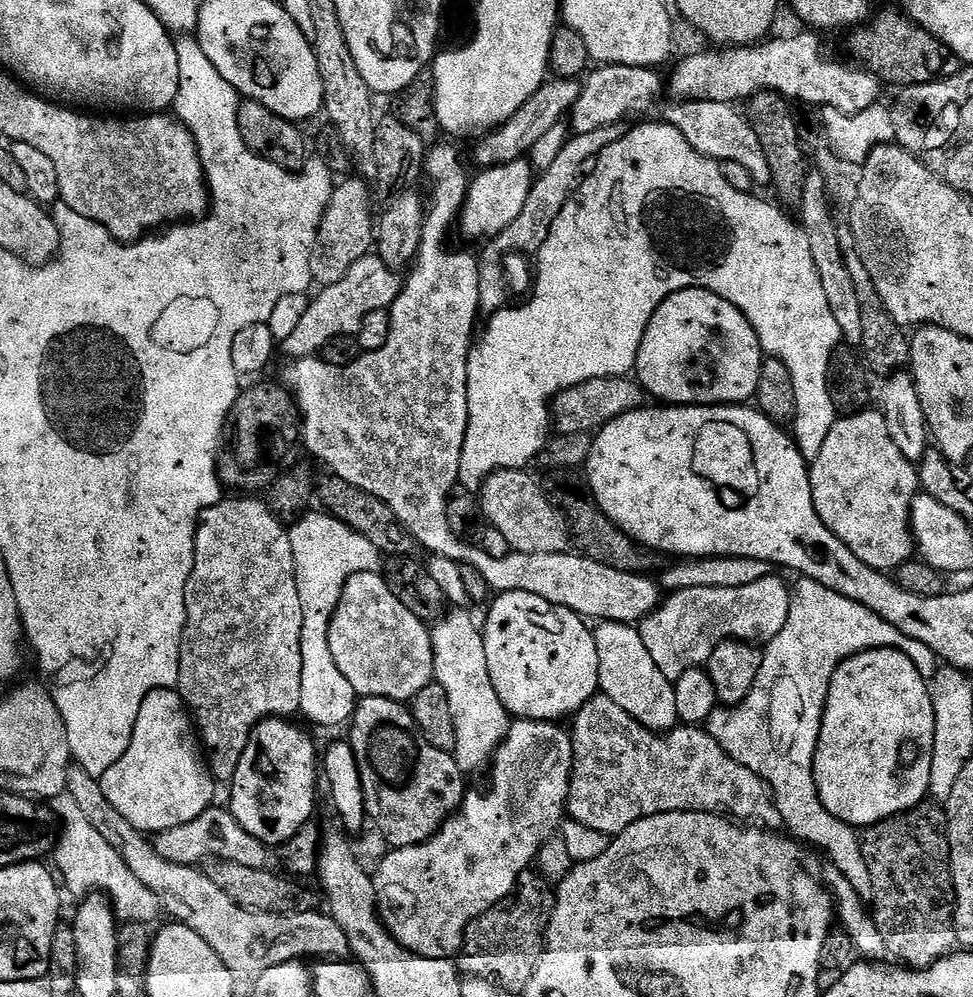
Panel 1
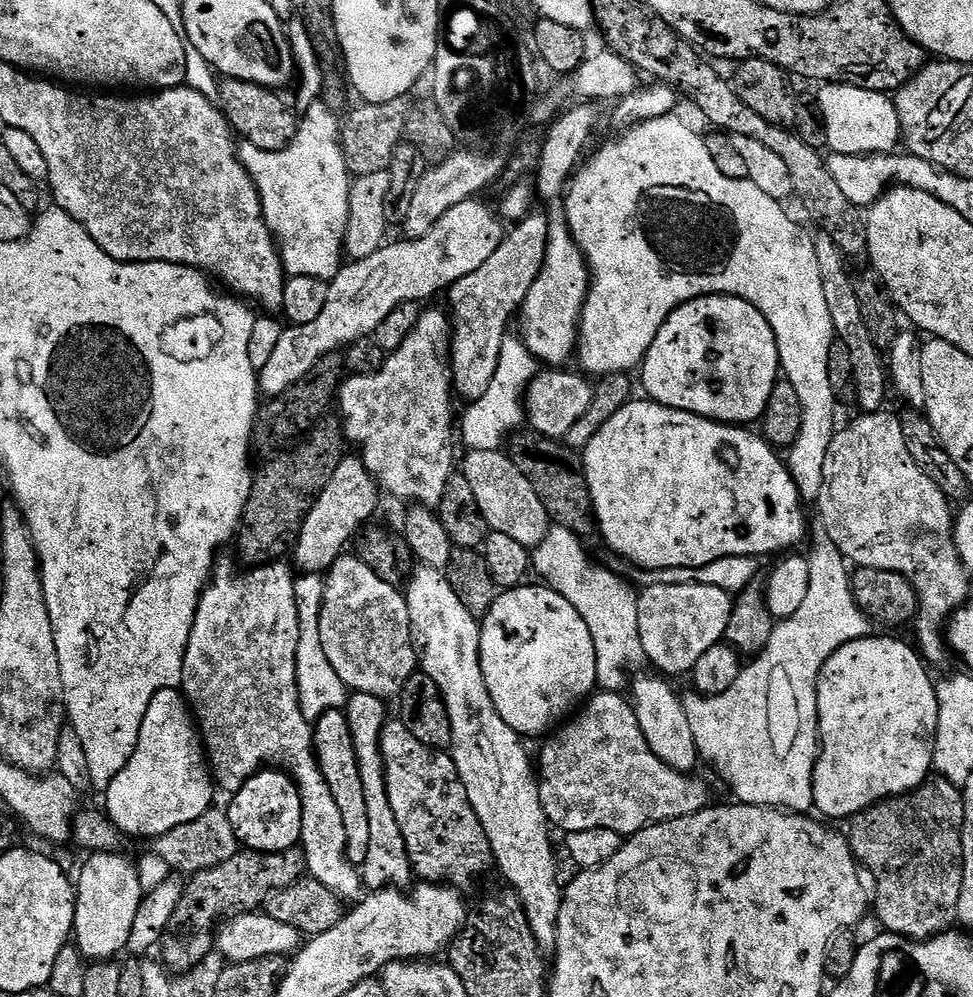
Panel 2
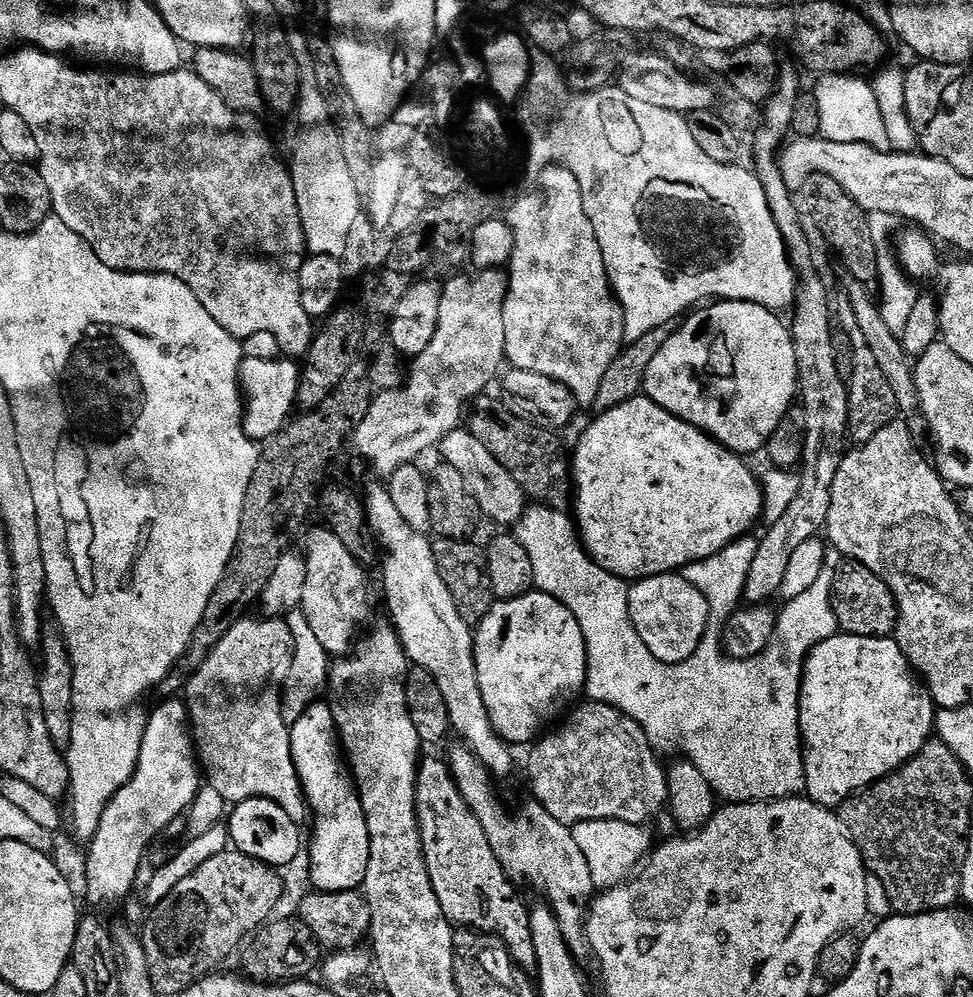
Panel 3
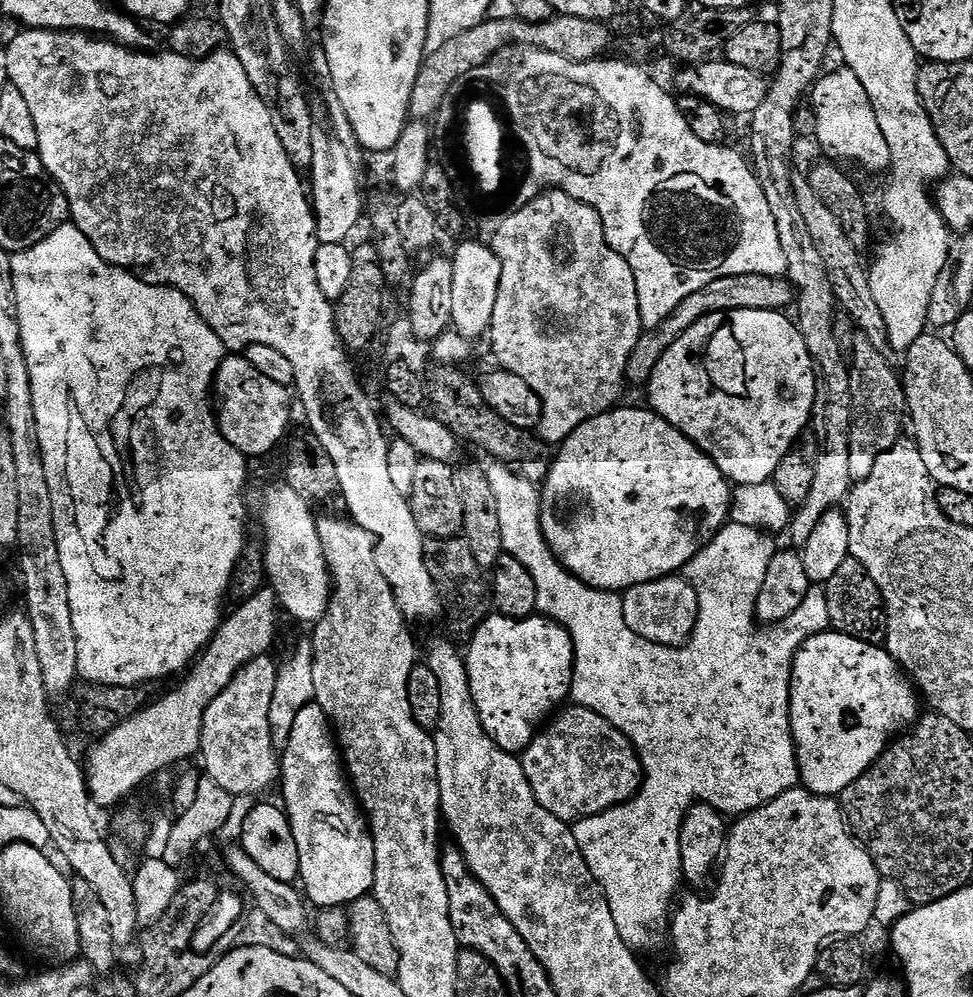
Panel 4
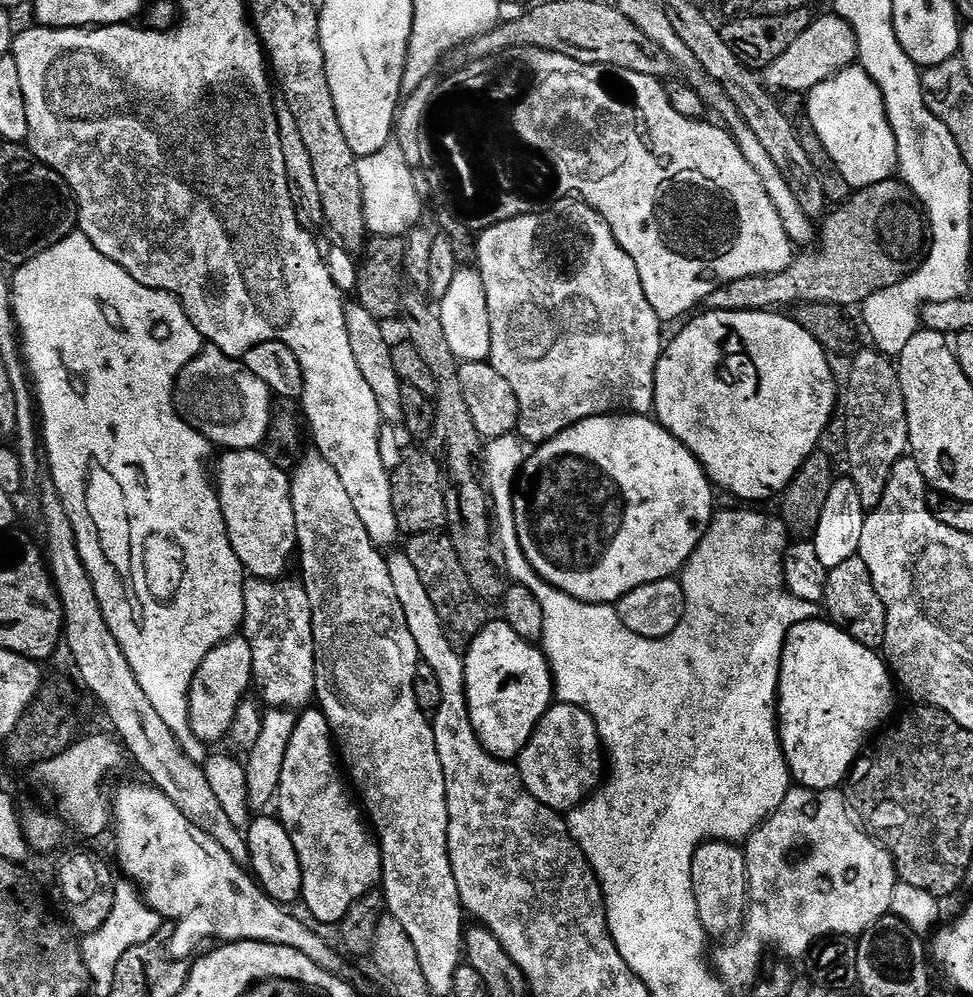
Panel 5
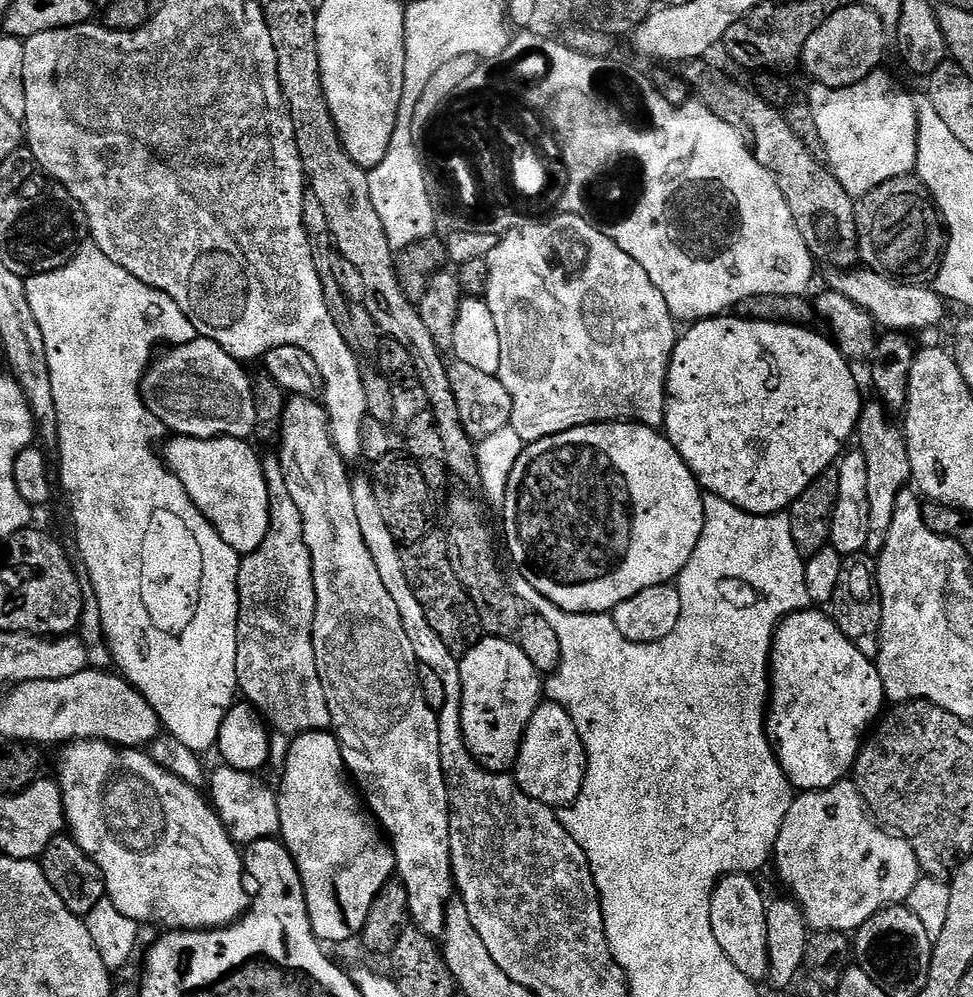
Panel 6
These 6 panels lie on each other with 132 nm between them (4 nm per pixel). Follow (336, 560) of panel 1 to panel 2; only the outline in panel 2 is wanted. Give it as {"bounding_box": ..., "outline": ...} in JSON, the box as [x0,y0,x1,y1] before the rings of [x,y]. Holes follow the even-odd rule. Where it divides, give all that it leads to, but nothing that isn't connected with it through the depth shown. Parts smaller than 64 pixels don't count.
{"bounding_box":[296,574,350,722],"outline":[[[300,574],[296,576],[296,601],[298,602],[298,694],[300,709],[310,722],[315,722],[335,708],[343,709],[350,695],[342,678],[338,678],[334,666],[330,666],[330,658],[326,658],[326,650],[322,650],[322,634],[320,633],[320,604],[324,600],[324,580],[316,574]]]}

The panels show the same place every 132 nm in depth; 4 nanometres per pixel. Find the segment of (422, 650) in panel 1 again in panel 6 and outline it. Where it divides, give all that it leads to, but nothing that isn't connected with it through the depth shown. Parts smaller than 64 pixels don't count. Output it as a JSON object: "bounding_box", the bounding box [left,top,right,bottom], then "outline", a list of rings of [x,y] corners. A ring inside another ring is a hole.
{"bounding_box":[162,435,272,557],"outline":[[[173,435],[171,439],[163,445],[162,459],[169,470],[180,479],[182,486],[186,486],[186,494],[190,494],[194,506],[198,506],[198,510],[202,510],[202,514],[212,523],[214,530],[218,530],[222,542],[226,542],[226,546],[239,552],[241,557],[249,556],[254,550],[258,550],[258,546],[266,542],[266,534],[270,530],[272,517],[270,514],[272,503],[264,477],[264,461],[261,453],[256,453],[248,445],[247,439],[239,440],[229,436],[194,438]]]}

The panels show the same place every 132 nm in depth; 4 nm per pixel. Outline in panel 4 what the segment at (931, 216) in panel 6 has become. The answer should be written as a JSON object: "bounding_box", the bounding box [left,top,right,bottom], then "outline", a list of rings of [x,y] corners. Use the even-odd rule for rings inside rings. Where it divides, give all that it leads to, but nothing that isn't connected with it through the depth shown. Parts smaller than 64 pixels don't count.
{"bounding_box":[625,274,794,385],"outline":[[[730,274],[726,278],[714,278],[702,290],[694,290],[690,298],[682,298],[678,306],[654,329],[645,331],[641,335],[638,346],[630,354],[630,362],[626,362],[625,381],[629,385],[647,385],[652,372],[662,362],[662,354],[690,330],[702,318],[710,314],[722,314],[730,310],[770,310],[771,312],[784,312],[791,309],[794,304],[794,289],[787,279],[778,276],[763,276],[762,274]]]}

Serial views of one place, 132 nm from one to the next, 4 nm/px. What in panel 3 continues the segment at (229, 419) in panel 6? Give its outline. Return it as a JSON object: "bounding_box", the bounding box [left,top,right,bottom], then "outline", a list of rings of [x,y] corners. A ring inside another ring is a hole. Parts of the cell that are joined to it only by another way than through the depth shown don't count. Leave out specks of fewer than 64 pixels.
{"bounding_box":[240,356,302,442],"outline":[[[245,356],[240,362],[240,390],[244,401],[244,432],[257,442],[267,442],[280,433],[281,428],[288,423],[293,415],[292,407],[297,407],[302,383],[302,368],[295,359],[281,358],[267,360],[266,358],[250,358]]]}

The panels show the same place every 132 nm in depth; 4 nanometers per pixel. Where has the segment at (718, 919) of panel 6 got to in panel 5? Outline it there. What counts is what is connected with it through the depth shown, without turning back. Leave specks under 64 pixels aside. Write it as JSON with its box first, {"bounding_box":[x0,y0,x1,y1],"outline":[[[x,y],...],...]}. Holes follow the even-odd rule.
{"bounding_box":[692,840,748,938],"outline":[[[709,840],[694,854],[692,881],[698,918],[709,937],[728,938],[739,932],[748,912],[748,871],[743,847],[727,844],[724,840]]]}

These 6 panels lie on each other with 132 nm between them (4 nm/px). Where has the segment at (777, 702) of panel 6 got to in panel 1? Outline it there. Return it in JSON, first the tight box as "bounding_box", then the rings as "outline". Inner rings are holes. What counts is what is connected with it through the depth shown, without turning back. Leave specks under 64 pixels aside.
{"bounding_box":[812,648,935,830],"outline":[[[897,648],[867,649],[841,661],[834,670],[832,681],[829,683],[829,696],[824,703],[824,717],[820,723],[820,737],[816,743],[812,773],[822,806],[826,806],[826,810],[830,810],[830,814],[843,824],[851,824],[853,828],[863,830],[886,818],[896,816],[899,812],[909,812],[911,808],[925,803],[929,795],[932,752],[935,750],[935,710],[928,693],[928,683],[929,681],[914,666],[914,662],[910,662],[908,655]]]}

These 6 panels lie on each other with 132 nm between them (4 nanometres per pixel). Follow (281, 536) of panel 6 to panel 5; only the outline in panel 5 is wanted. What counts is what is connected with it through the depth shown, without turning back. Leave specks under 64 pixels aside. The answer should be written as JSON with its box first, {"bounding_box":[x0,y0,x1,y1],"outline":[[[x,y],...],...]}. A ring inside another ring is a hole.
{"bounding_box":[242,579,317,710],"outline":[[[245,579],[244,582],[244,623],[242,635],[250,642],[250,652],[254,654],[254,670],[252,678],[255,691],[260,691],[259,699],[268,708],[286,708],[304,710],[308,704],[317,699],[316,686],[316,651],[314,650],[314,634],[312,633],[312,611],[310,598],[306,594],[303,583],[299,579],[288,580]]]}

